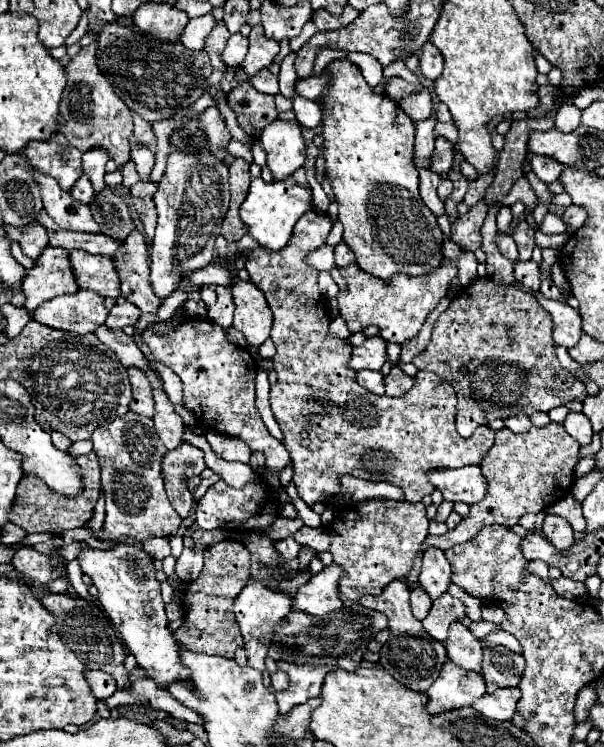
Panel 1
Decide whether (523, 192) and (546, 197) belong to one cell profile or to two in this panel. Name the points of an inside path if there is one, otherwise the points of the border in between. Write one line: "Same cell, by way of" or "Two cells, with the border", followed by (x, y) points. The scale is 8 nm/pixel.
Two cells, with the border (525, 178), (528, 178), (528, 181), (530, 182), (532, 189), (534, 189), (534, 193), (536, 194), (538, 200), (537, 207), (534, 209), (532, 215)

